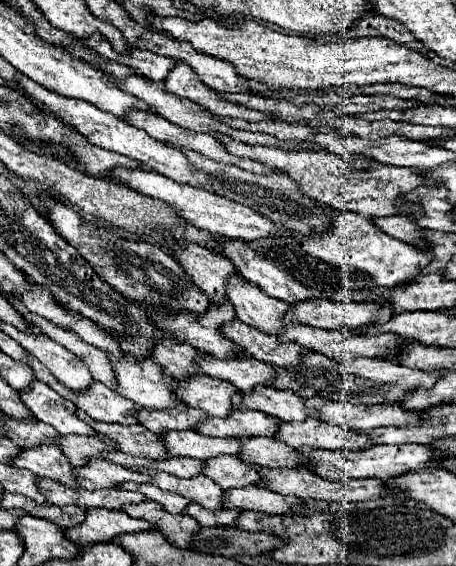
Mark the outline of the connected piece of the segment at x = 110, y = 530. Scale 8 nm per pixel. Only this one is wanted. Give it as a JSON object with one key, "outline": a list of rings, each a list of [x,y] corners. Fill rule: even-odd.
{"outline":[[[88,507],[84,523],[80,523],[80,527],[64,529],[64,537],[68,537],[68,541],[72,541],[74,545],[84,547],[90,543],[112,541],[122,533],[136,533],[136,531],[148,531],[148,529],[152,529],[152,523],[142,519],[132,519],[124,511]]]}

